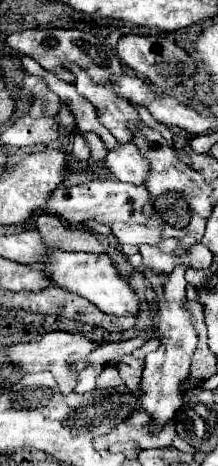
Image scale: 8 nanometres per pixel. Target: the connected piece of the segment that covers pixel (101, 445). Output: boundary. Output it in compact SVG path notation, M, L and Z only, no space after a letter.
M136 413L118 427L114 427L112 433L102 435L94 441L96 449L108 449L116 441L134 441L140 449L150 449L150 447L168 447L172 445L172 439L176 437L174 429L174 419L166 429L158 433L150 433L150 417L146 413Z

